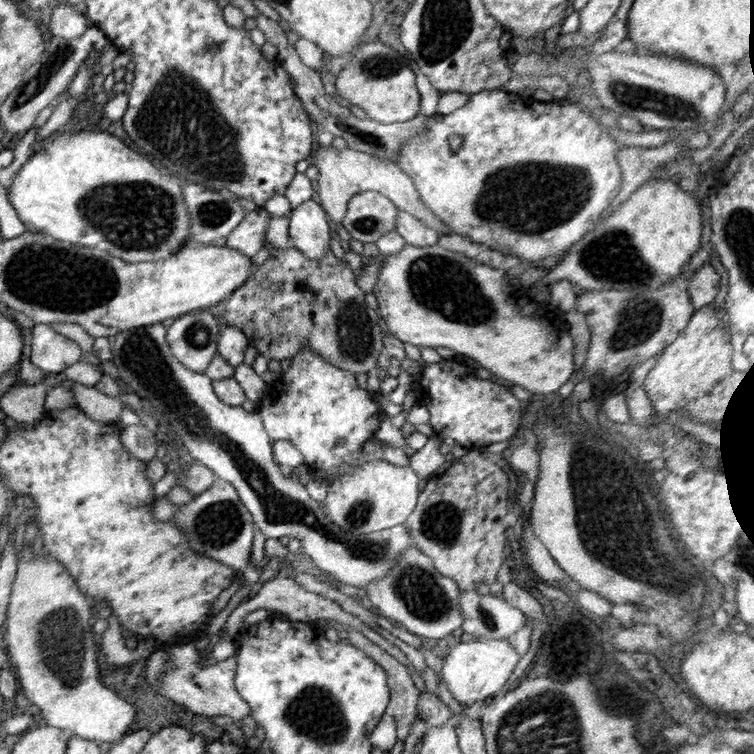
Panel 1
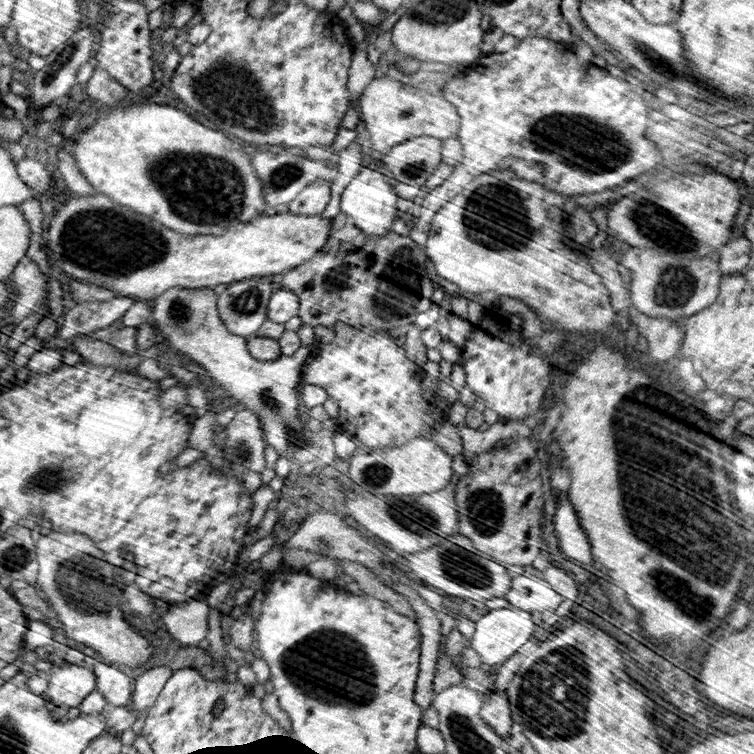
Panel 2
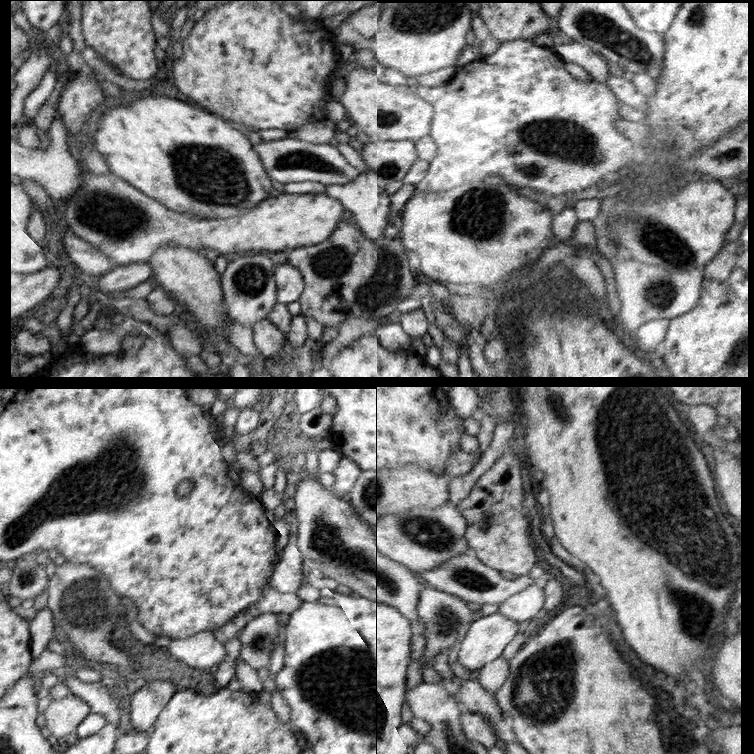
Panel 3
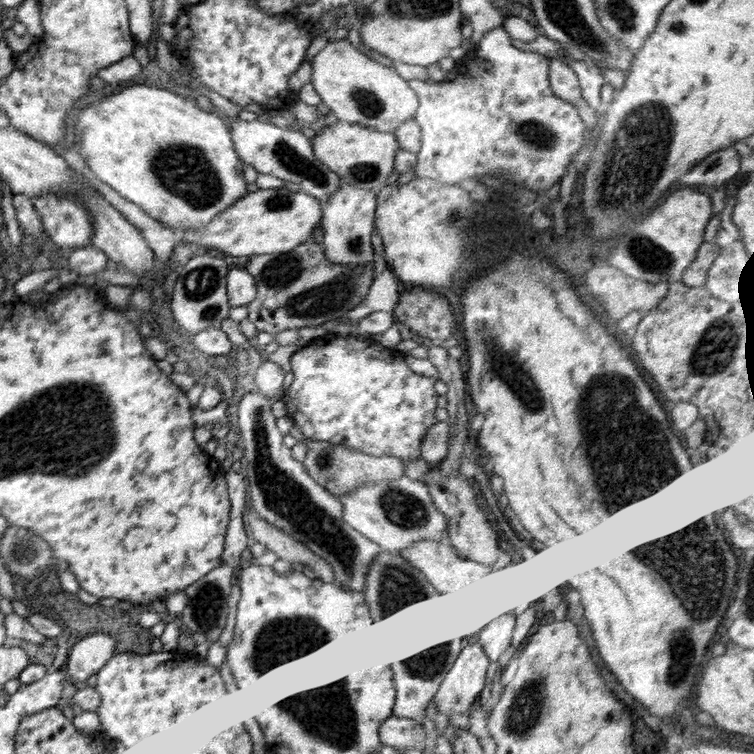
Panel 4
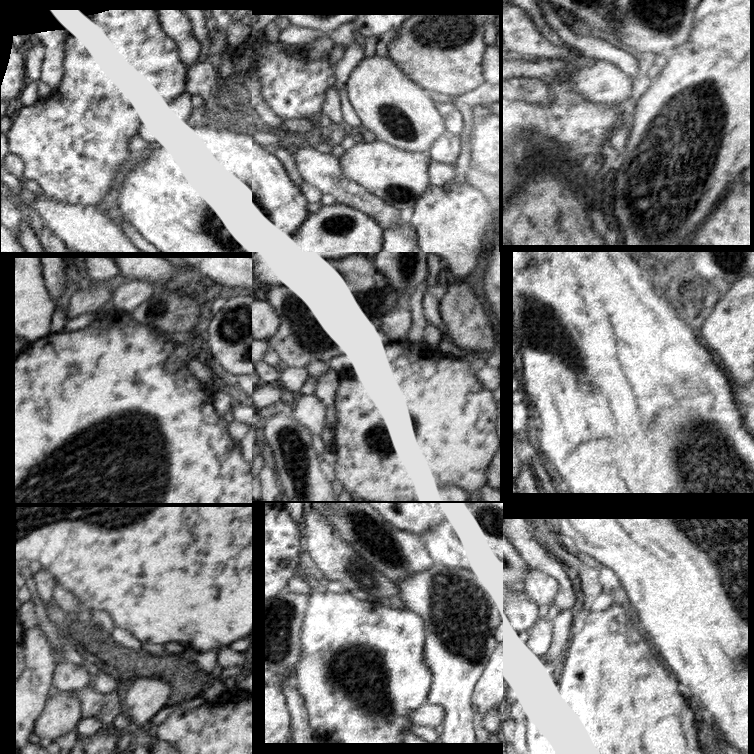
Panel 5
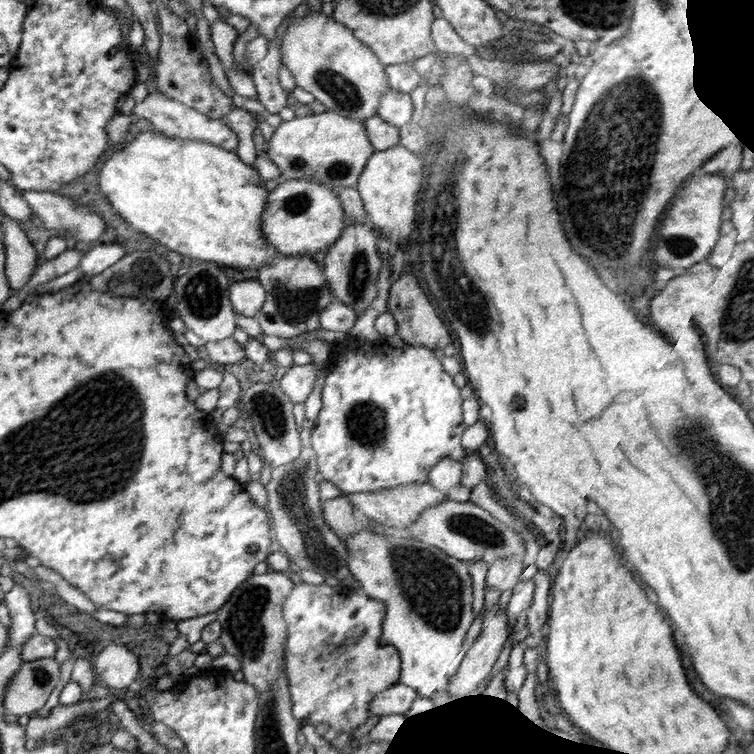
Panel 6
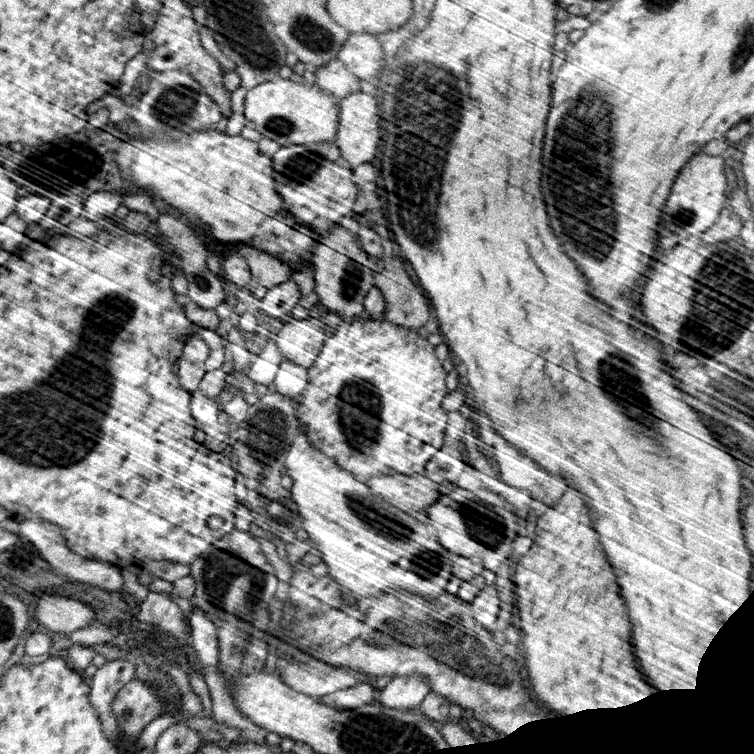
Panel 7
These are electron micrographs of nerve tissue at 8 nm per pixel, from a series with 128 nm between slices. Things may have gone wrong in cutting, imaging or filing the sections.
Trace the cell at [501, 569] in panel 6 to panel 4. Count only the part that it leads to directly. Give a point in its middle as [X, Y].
[470, 532]

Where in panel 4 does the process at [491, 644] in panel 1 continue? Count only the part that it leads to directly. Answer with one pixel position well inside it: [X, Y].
[467, 679]

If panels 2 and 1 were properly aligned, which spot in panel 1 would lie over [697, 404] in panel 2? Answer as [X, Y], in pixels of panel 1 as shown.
[647, 443]

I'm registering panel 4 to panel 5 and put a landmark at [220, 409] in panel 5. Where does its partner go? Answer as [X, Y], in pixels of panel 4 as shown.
[177, 368]

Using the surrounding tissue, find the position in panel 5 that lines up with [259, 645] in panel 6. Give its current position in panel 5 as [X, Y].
[288, 659]

